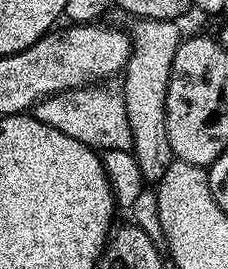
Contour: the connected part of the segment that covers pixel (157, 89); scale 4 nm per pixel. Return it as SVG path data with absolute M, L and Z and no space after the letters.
M140 18L135 22L135 27L130 27L131 58L128 60L125 73L122 75L123 84L121 91L124 96L125 108L128 112L129 126L132 128L133 153L137 164L140 166L144 183L158 184L170 168L171 162L176 160L173 148L169 144L167 131L167 89L171 79L174 57L181 41L179 22L175 20L157 20L156 18Z

